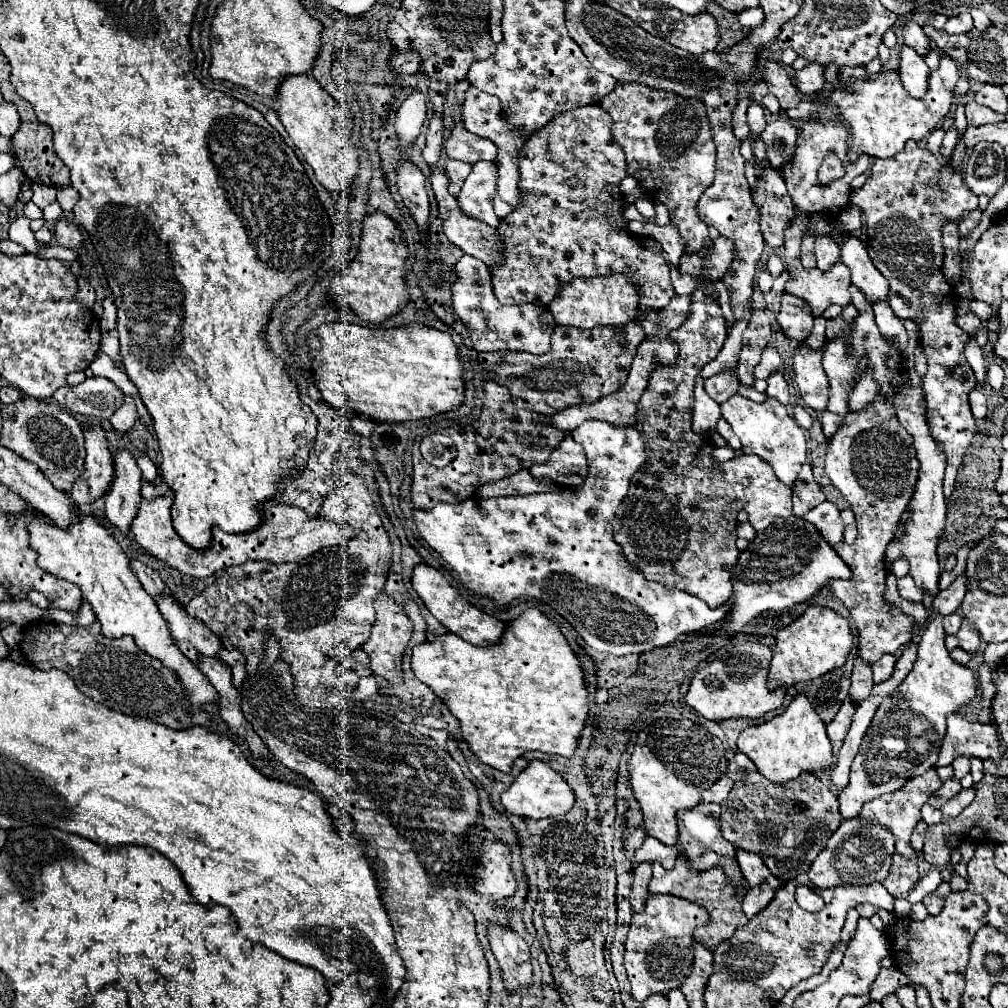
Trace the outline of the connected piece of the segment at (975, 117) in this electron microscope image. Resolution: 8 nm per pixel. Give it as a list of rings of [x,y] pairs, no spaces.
[[[969,101],[969,103],[965,105],[965,113],[967,113],[969,125],[973,125],[973,127],[981,127],[981,125],[987,125],[987,123],[1005,121],[1005,115],[999,115],[999,113],[995,113],[993,109],[983,107],[983,105],[975,103],[975,101]]]

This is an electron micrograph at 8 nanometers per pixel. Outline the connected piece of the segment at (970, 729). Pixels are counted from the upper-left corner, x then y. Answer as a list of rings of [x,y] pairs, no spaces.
[[[951,713],[947,717],[947,733],[935,765],[951,765],[959,755],[999,761],[1005,753],[1003,749],[993,725],[981,725],[977,717],[969,713]]]

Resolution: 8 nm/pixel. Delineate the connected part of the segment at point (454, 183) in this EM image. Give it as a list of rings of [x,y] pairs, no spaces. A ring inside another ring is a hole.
[[[447,159],[445,171],[447,171],[447,177],[449,177],[449,191],[451,191],[453,197],[457,197],[465,179],[467,179],[467,175],[471,173],[471,165],[469,163],[459,163],[455,159]]]

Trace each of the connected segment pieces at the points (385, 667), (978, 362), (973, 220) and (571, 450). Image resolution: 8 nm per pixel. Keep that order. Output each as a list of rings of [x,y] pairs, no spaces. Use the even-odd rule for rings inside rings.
[[[385,593],[379,595],[375,599],[375,611],[377,611],[377,619],[373,623],[371,629],[371,637],[369,641],[363,645],[365,653],[369,655],[371,661],[371,669],[375,675],[383,677],[385,681],[389,681],[391,685],[401,685],[403,683],[403,671],[401,671],[401,659],[403,659],[403,651],[411,639],[413,633],[413,625],[409,621],[409,617],[405,615],[403,607],[397,605],[391,597],[387,597]]]
[[[971,337],[969,343],[965,345],[965,357],[967,357],[971,369],[975,371],[977,383],[983,385],[985,379],[987,379],[987,365],[985,365],[985,359],[983,359],[983,349],[977,345],[975,337]]]
[[[973,209],[969,211],[967,215],[963,215],[959,221],[957,221],[957,233],[959,233],[959,239],[965,239],[981,221],[981,209]]]
[[[567,433],[559,447],[553,449],[549,461],[543,465],[533,465],[529,473],[539,479],[547,477],[557,485],[579,487],[587,477],[587,459],[583,447],[573,441],[571,433]]]

